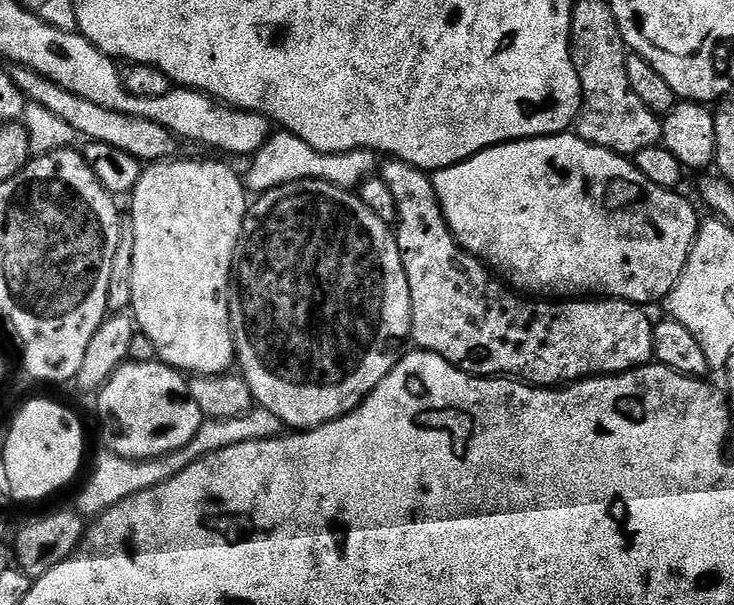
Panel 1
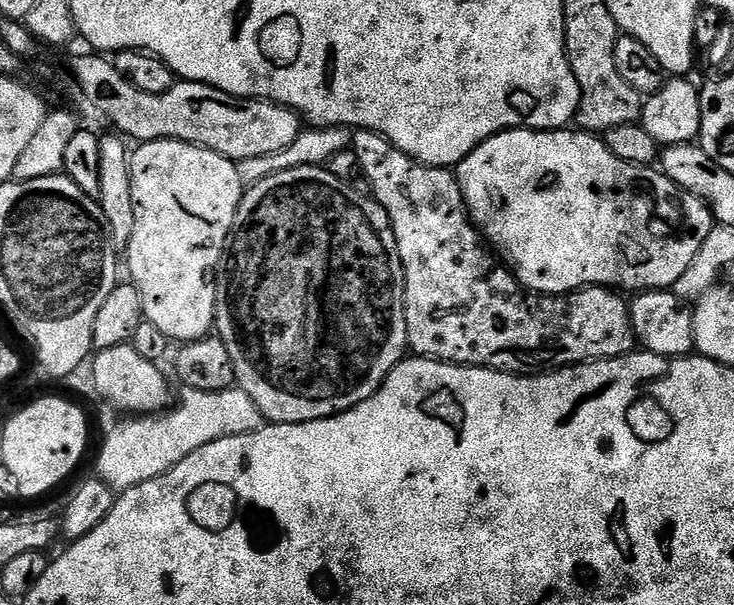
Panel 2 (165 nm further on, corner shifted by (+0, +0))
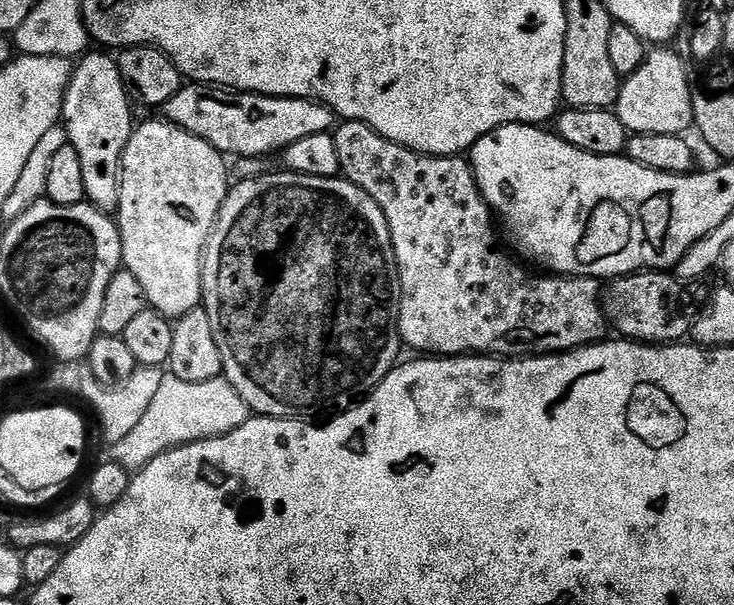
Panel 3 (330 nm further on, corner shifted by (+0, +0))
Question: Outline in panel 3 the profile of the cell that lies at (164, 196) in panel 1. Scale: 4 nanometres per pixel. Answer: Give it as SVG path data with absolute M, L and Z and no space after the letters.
M159 118L160 120L148 120L145 124L137 123L135 127L132 129L132 137L130 138L130 142L126 146L126 150L124 151L124 157L120 160L120 206L118 209L118 227L120 230L120 245L122 246L122 250L124 251L122 257L123 267L130 273L134 274L134 278L138 278L138 282L142 282L142 290L146 290L146 298L148 299L149 305L155 308L156 311L161 312L163 316L167 316L169 318L175 318L181 316L182 314L186 314L190 310L194 310L195 308L201 307L202 297L204 295L204 291L202 290L202 270L204 269L204 250L208 246L208 239L212 237L212 231L216 229L216 219L218 218L218 214L222 210L222 202L228 196L228 189L230 187L230 168L228 168L224 163L226 163L225 157L220 153L220 151L214 146L210 146L205 142L202 138L198 138L194 134L190 134L184 128L180 128L176 124L168 123L167 119Z

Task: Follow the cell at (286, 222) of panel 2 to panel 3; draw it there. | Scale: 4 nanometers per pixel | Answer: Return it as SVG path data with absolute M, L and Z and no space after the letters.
M279 171L255 176L252 180L241 180L229 187L228 196L222 202L222 210L216 219L216 229L212 231L212 237L208 239L208 246L204 250L202 306L206 314L210 314L210 322L214 325L214 339L218 342L218 350L222 350L224 376L256 416L316 418L319 417L316 416L319 412L331 413L355 401L356 392L371 392L396 367L396 355L402 349L400 329L396 327L400 317L400 271L396 265L388 223L378 202L374 202L370 194L343 178L314 178L297 172Z

